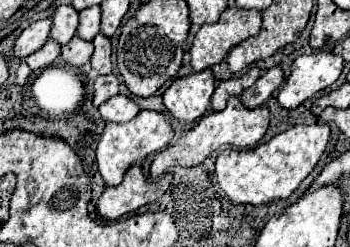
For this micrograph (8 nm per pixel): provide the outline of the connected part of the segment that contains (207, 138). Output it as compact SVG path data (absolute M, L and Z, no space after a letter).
M231 97L227 101L227 107L219 113L207 113L199 119L199 123L189 129L175 145L167 147L165 151L154 156L150 166L150 175L153 179L158 179L172 167L193 167L201 165L213 151L227 147L227 145L237 145L237 147L253 147L261 141L269 127L269 109L267 107L255 107L247 109L239 101L239 97Z

